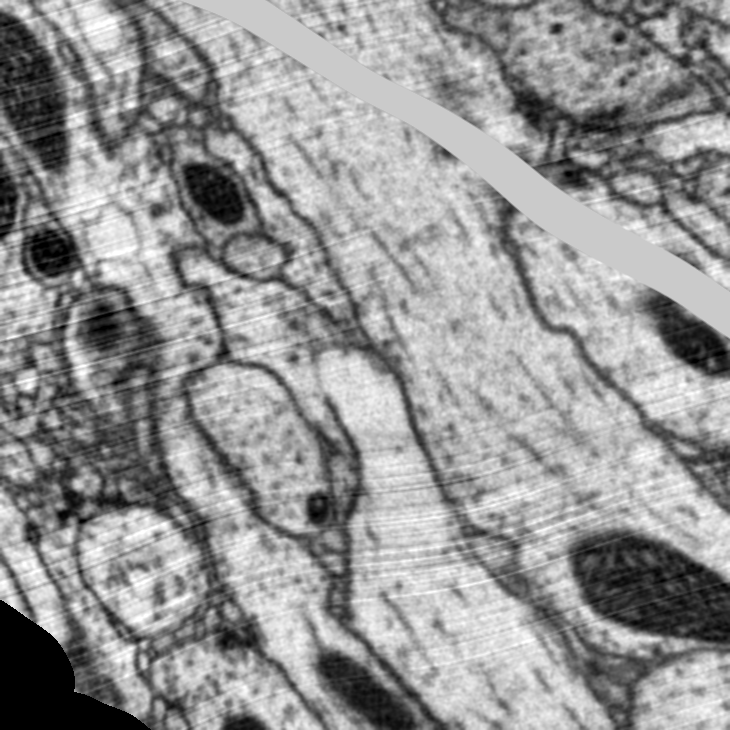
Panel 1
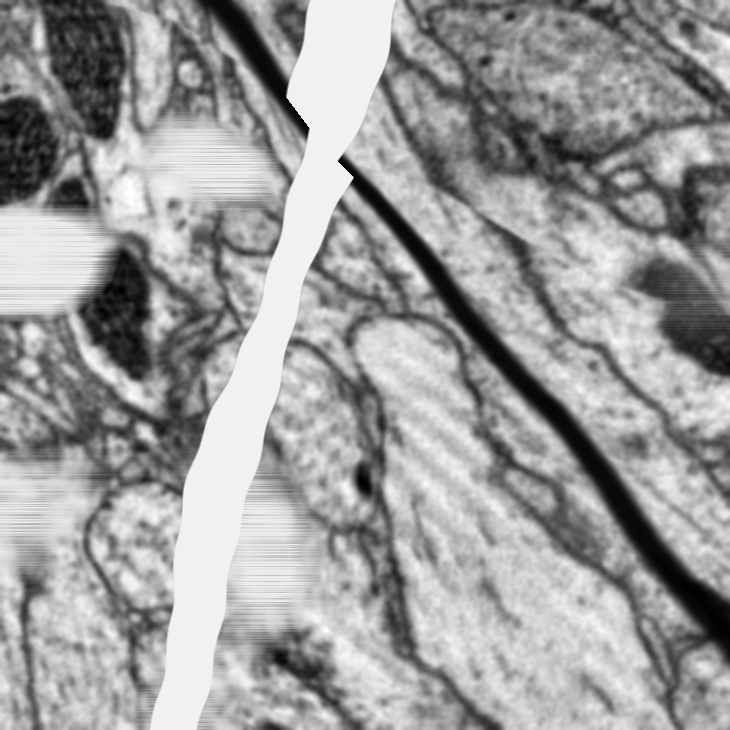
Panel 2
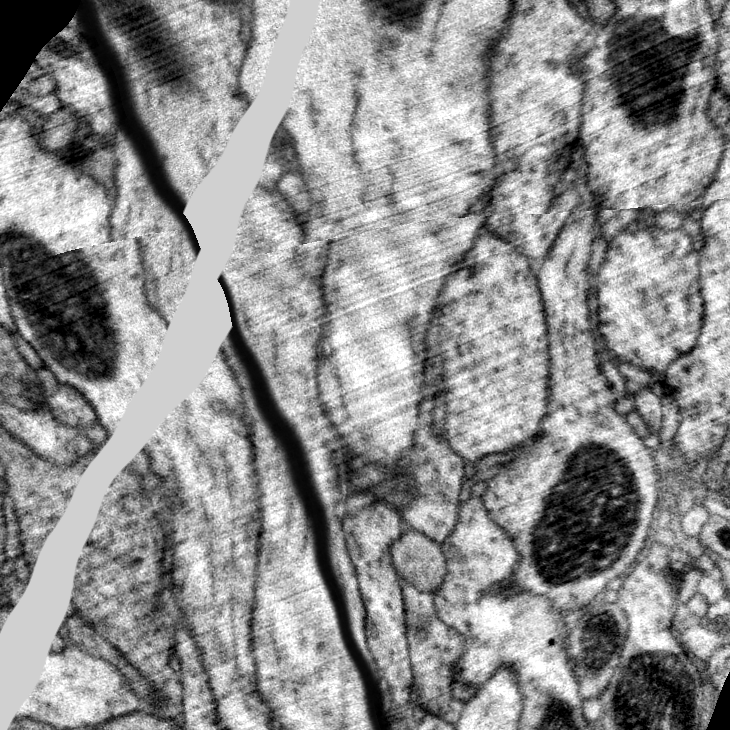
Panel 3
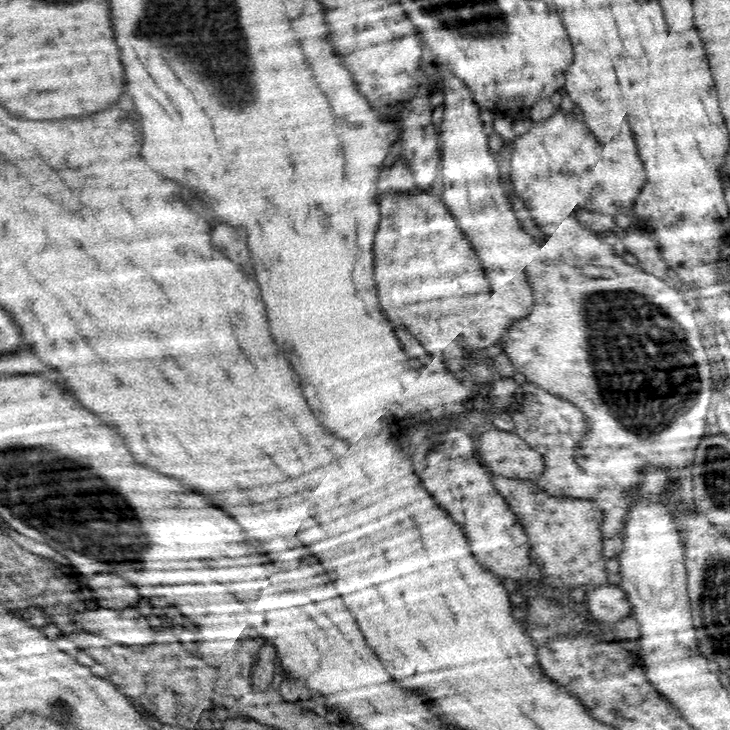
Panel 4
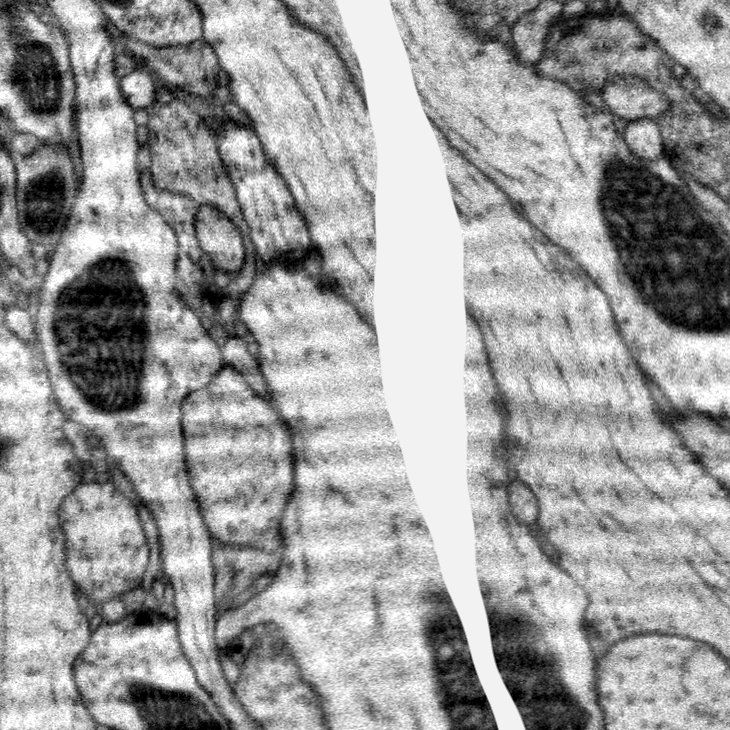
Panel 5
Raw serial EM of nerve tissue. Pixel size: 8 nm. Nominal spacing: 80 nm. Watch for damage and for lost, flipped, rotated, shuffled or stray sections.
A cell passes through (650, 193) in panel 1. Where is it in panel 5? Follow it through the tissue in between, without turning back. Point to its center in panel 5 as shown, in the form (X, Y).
(645, 138)

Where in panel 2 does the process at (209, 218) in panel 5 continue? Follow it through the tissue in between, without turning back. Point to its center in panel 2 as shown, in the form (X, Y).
(250, 228)

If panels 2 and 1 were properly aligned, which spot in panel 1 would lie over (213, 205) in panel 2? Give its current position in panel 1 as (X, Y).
(207, 236)

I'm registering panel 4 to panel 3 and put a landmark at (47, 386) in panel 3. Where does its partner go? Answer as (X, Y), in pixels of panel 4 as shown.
(79, 573)

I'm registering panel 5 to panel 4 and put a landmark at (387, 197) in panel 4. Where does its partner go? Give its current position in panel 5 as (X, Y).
(275, 539)

